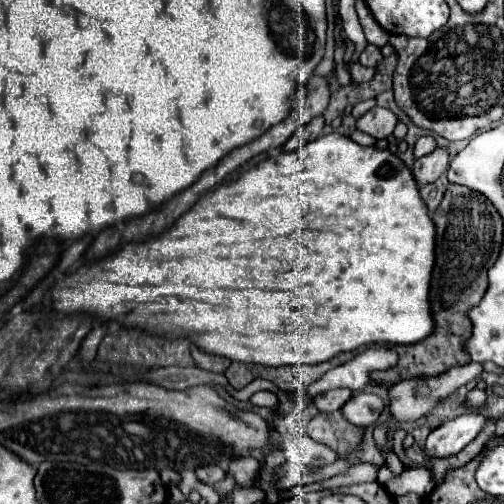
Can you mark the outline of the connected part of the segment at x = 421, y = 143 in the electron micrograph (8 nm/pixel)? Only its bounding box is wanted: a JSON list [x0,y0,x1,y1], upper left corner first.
[414,137,436,157]

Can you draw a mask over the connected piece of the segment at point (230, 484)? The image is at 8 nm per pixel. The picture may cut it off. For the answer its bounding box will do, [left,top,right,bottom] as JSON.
[214,466,236,495]

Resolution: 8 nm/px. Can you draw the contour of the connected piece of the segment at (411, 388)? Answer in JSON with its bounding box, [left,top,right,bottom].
[390,363,482,421]

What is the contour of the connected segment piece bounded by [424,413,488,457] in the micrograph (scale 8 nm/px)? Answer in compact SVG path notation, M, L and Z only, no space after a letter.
M462 415L434 429L424 445L426 457L450 457L462 451L482 429L486 415Z

